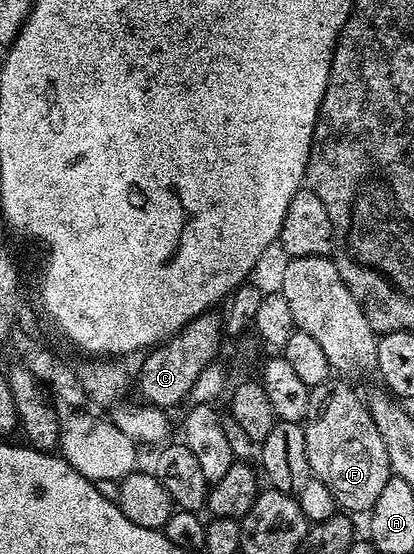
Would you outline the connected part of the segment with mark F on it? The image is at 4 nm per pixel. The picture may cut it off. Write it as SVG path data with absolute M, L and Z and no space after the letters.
M330 379L324 381L323 384L314 385L310 388L307 415L305 416L302 429L304 431L304 443L307 445L307 461L309 465L310 474L318 477L321 482L326 483L332 495L335 496L338 506L347 513L358 515L366 514L373 509L376 499L379 499L380 492L386 487L387 479L392 476L392 469L390 467L390 460L387 457L387 447L384 446L383 437L379 433L379 429L375 427L374 420L371 419L368 404L359 397L358 393L350 386L350 382L343 379Z

